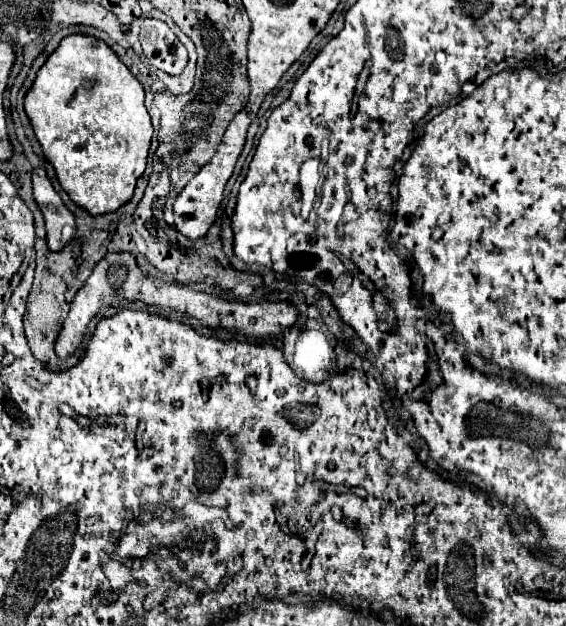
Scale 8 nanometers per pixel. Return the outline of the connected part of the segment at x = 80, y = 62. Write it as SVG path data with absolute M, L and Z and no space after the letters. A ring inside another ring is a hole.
M69 35L47 57L31 89L25 95L25 113L31 121L45 159L57 171L57 179L69 199L91 215L117 211L133 197L137 179L145 171L147 153L153 137L151 117L143 105L143 87L125 67L125 63L101 39L91 35ZM97 77L95 87L87 87L89 79Z

